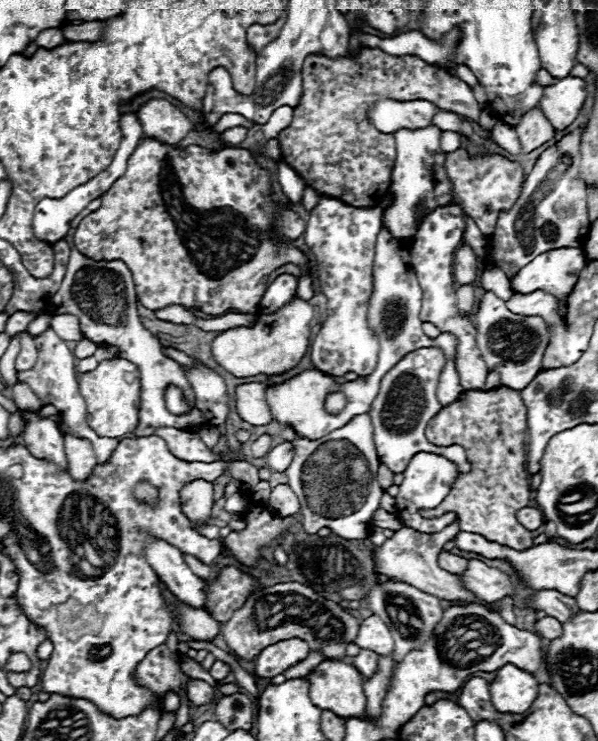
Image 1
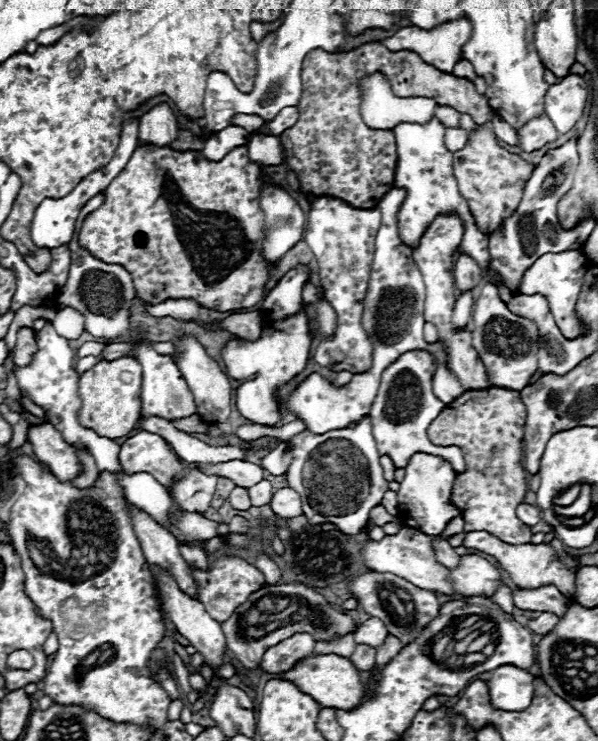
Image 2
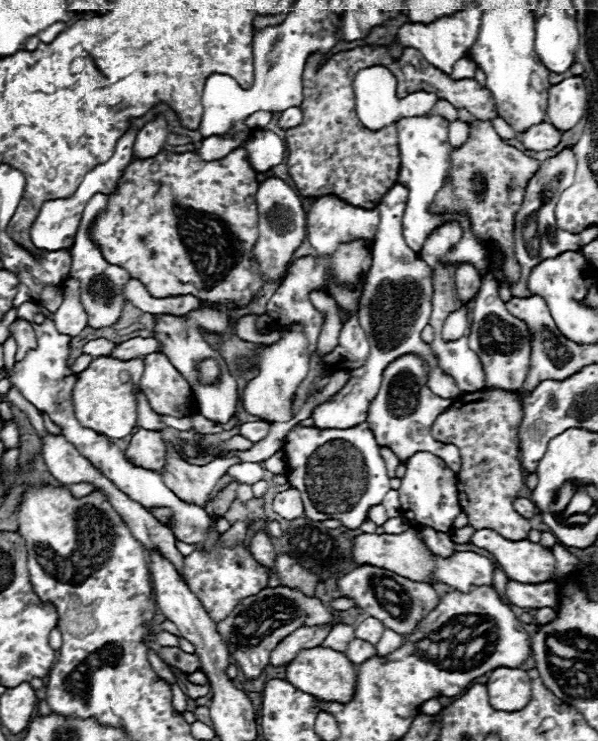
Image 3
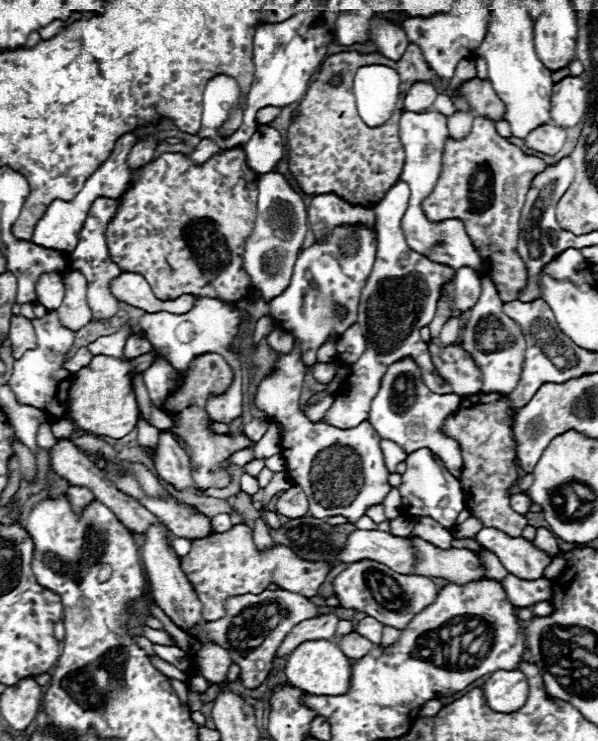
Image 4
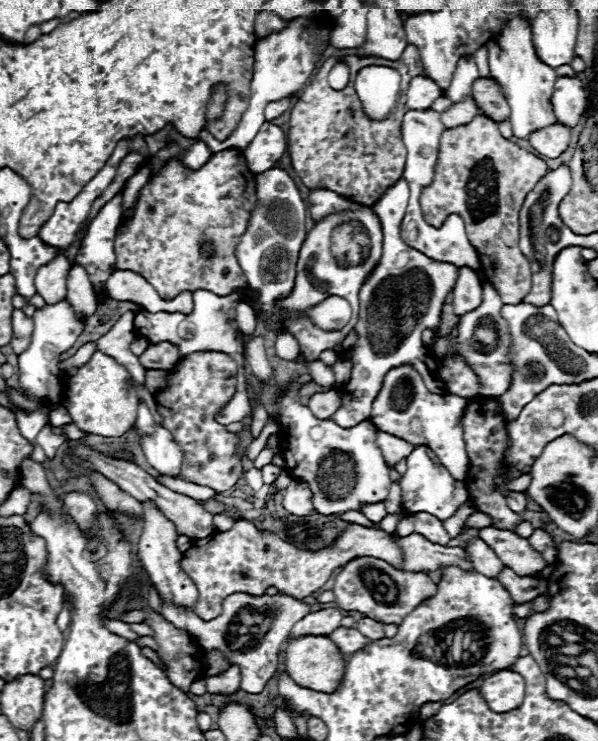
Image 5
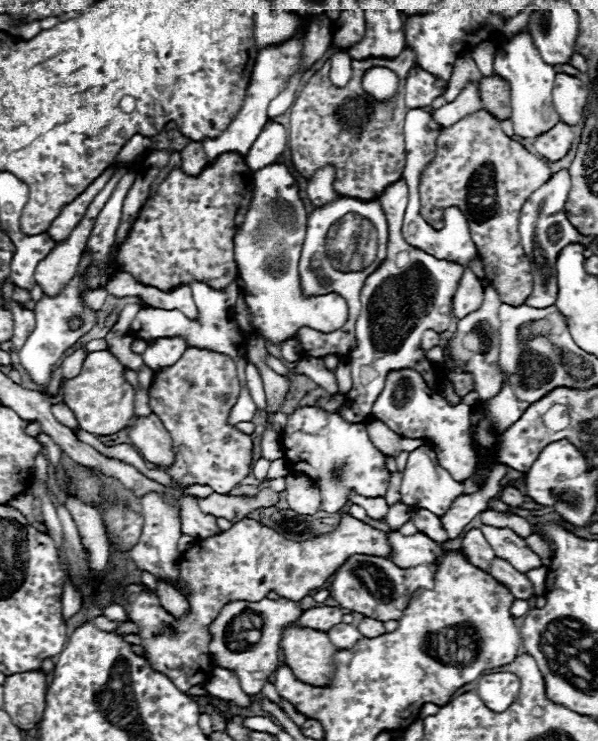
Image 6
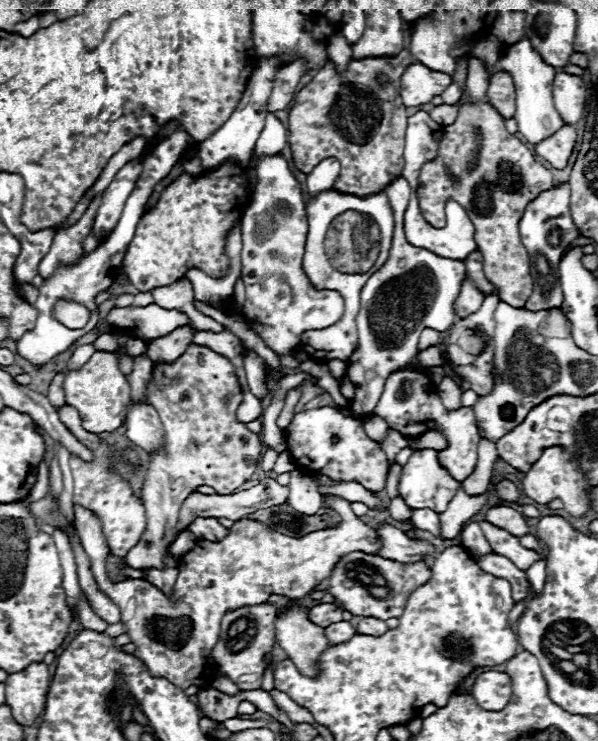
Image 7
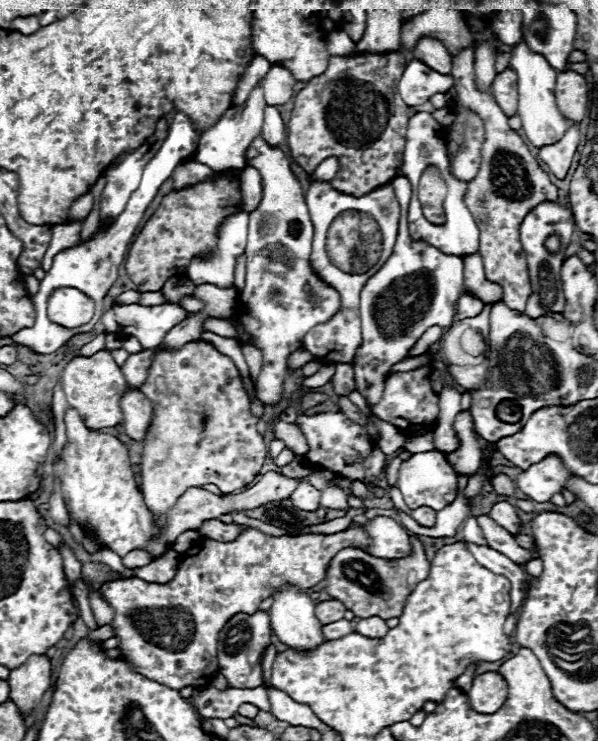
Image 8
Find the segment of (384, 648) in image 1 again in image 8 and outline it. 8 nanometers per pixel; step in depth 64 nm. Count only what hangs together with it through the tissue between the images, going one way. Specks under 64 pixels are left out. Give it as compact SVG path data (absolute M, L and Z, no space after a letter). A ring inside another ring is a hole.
M370 616L370 618L362 618L356 624L354 632L362 634L362 636L368 636L368 638L382 638L388 632L388 626L386 626L386 622L382 618Z

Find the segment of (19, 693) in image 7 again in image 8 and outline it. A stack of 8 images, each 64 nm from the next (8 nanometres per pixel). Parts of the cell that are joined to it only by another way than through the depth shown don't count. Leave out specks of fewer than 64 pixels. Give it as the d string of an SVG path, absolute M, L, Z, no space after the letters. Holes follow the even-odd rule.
M30 656L24 666L8 676L10 700L18 704L22 718L28 718L38 708L42 696L52 686L52 666L46 656Z

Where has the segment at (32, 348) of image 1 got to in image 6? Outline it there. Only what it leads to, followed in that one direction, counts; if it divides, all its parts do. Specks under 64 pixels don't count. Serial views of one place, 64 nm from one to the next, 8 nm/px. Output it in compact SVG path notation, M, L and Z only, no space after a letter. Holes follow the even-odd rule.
M14 300L10 302L13 315L13 337L11 341L15 350L22 348L22 344L26 342L26 336L34 330L34 314L26 308L20 308L18 304L14 304Z

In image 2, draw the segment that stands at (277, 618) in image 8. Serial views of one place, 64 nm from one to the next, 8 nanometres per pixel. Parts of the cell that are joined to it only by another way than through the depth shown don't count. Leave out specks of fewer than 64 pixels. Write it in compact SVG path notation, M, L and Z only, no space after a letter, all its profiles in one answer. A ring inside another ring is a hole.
M324 654L324 656L310 656L300 660L292 670L282 676L283 680L294 682L302 692L312 696L322 708L336 708L336 710L354 710L364 698L364 684L360 670L348 660L338 654Z

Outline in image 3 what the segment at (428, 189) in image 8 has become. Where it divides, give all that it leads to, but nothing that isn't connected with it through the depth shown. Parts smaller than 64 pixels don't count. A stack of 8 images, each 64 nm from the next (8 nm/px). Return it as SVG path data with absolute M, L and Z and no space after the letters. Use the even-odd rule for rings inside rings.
M476 120L470 126L468 140L464 142L464 146L452 150L450 160L452 160L450 176L436 195L430 211L434 214L454 212L468 214L472 222L472 232L482 240L486 240L488 244L494 242L500 248L504 256L504 266L501 266L501 269L505 281L499 283L499 296L507 302L513 297L509 294L510 285L520 278L520 266L514 260L514 242L512 242L514 216L522 206L526 184L538 170L540 162L508 146L494 132L490 120L486 122Z

